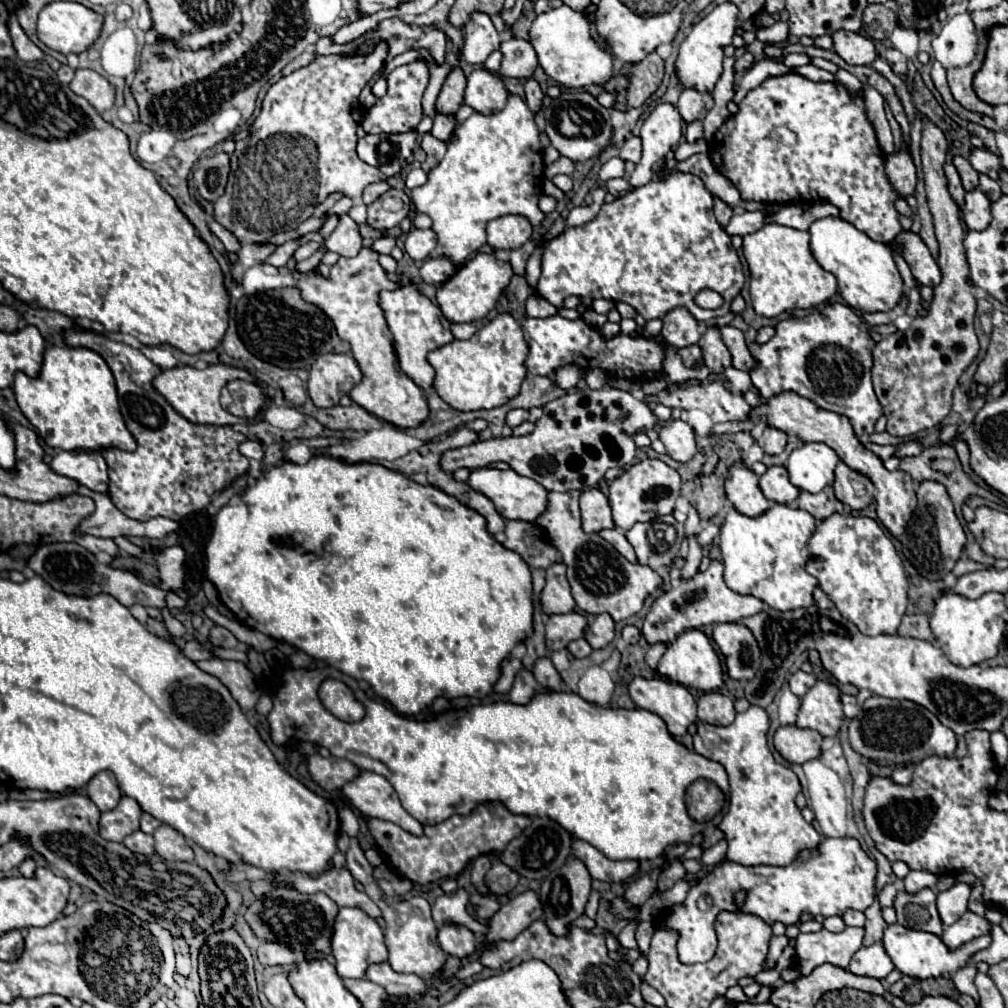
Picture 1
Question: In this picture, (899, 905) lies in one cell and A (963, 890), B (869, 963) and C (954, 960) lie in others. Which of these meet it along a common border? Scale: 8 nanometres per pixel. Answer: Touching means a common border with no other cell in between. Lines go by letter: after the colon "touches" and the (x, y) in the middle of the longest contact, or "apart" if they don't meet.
A: touches (938, 911)
B: apart
C: touches (918, 929)

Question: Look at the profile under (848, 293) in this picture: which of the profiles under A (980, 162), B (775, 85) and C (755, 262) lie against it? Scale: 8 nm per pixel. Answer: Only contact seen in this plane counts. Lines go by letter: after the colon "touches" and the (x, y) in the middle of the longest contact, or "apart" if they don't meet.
A: apart
B: touches (863, 232)
C: touches (819, 264)

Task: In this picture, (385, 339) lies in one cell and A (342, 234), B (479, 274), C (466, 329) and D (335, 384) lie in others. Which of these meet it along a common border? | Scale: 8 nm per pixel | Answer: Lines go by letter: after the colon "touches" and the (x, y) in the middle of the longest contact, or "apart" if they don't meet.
A: touches (354, 255)
B: apart
C: apart
D: touches (359, 369)

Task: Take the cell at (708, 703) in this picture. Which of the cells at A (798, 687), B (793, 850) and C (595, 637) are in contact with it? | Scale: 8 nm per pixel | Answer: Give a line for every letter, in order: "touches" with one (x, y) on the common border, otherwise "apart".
A: apart
B: touches (718, 725)
C: apart

